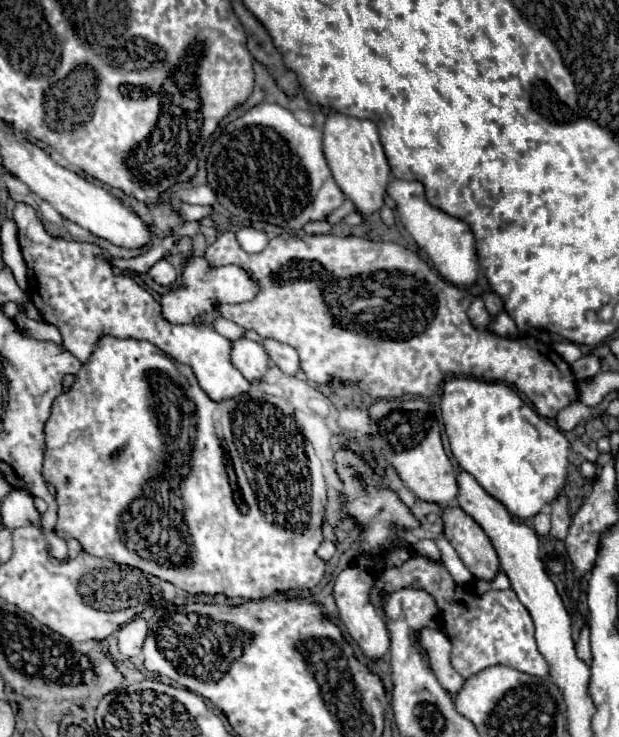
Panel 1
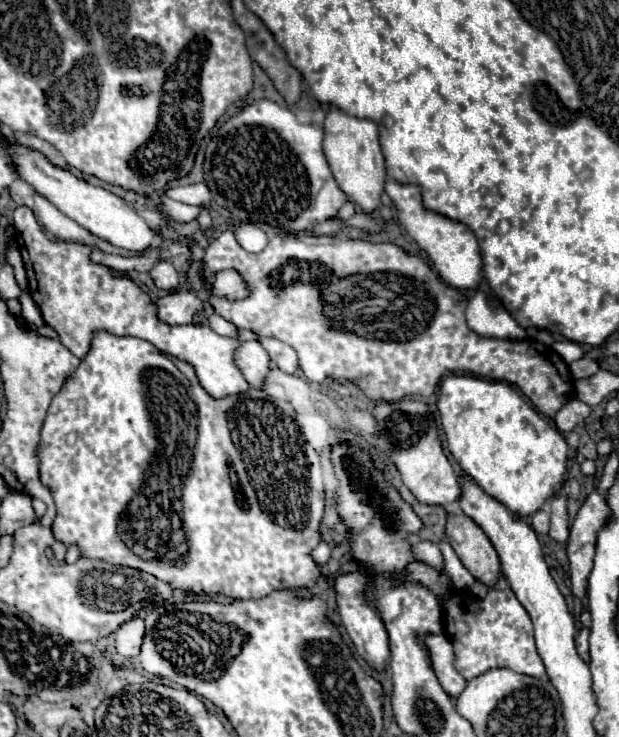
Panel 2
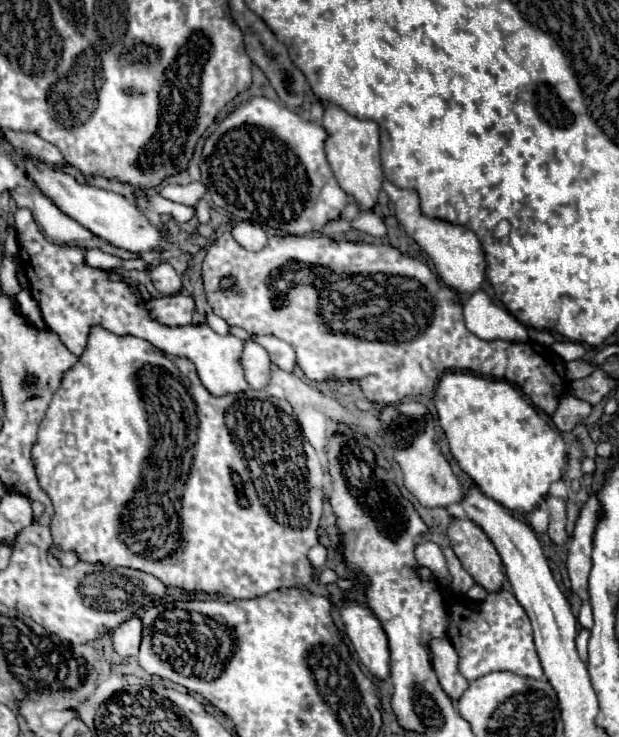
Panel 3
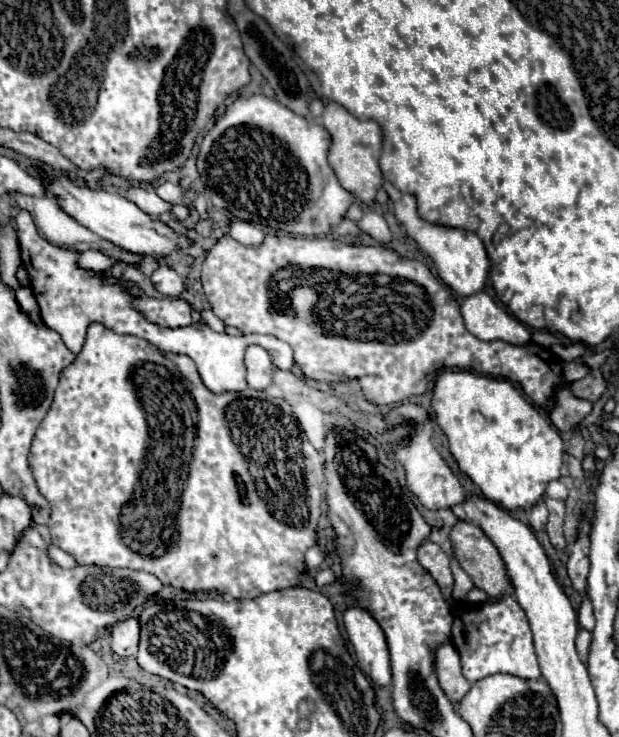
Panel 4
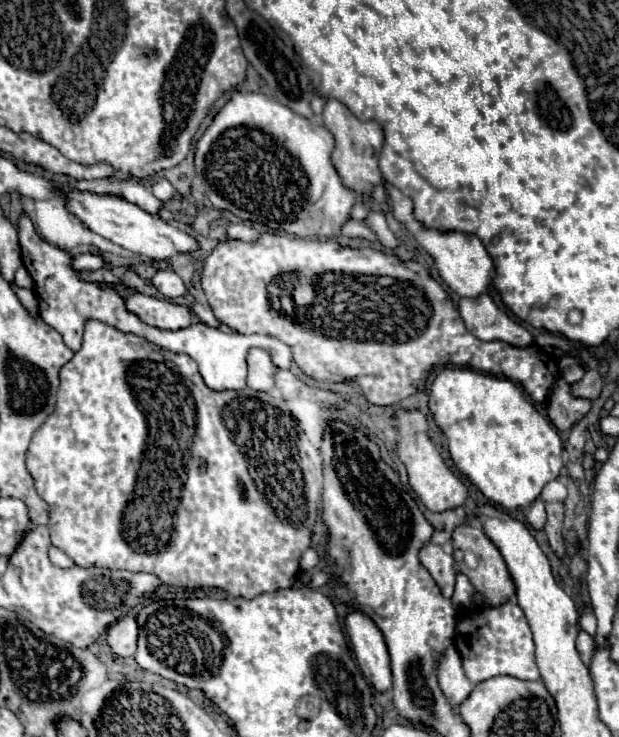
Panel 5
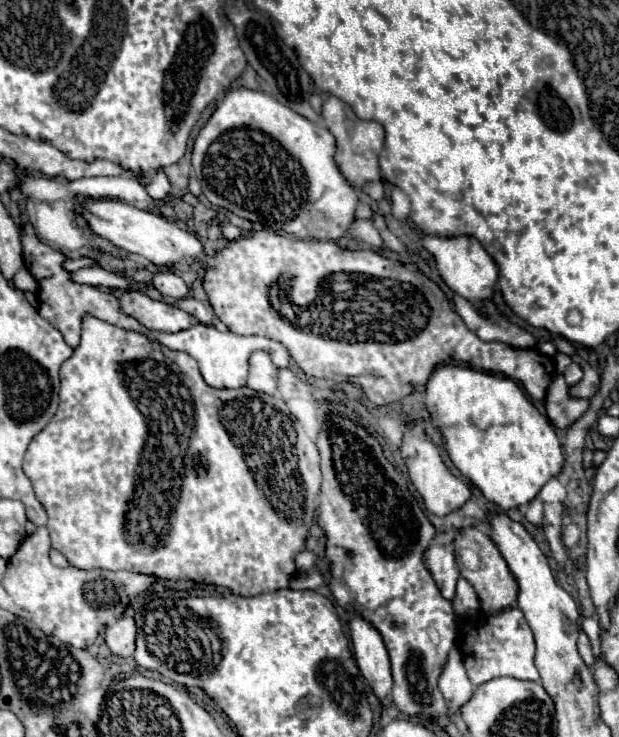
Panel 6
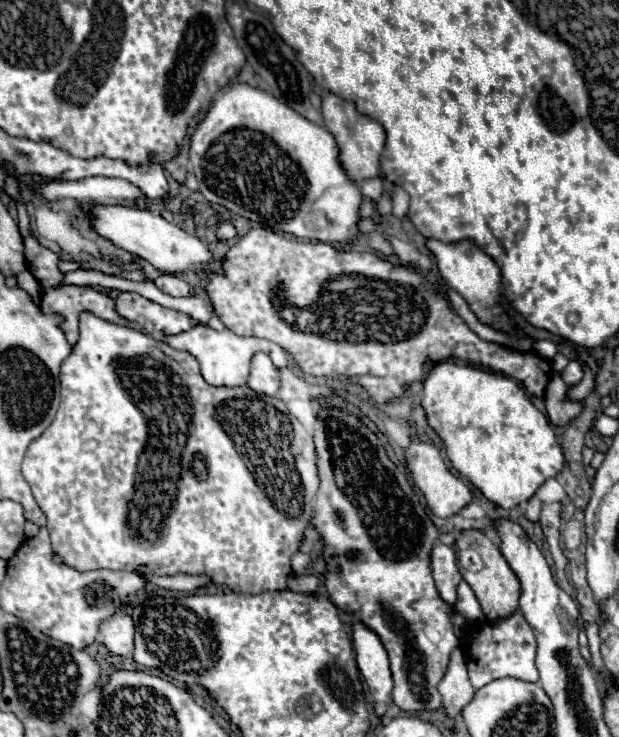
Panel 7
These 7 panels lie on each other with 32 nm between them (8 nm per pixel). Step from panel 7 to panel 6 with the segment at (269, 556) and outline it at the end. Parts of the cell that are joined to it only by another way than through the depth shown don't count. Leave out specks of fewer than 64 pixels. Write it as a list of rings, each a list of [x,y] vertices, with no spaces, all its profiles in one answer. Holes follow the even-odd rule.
[[[92,316],[84,318],[82,342],[60,368],[60,382],[62,382],[60,406],[52,416],[52,420],[46,424],[46,428],[32,438],[24,460],[24,472],[32,480],[34,492],[48,512],[48,530],[52,546],[60,550],[70,560],[72,566],[82,570],[106,568],[106,570],[142,572],[142,574],[152,574],[160,580],[172,580],[172,582],[188,580],[192,584],[222,586],[238,596],[258,596],[264,592],[288,588],[290,578],[296,574],[294,560],[306,548],[308,530],[316,520],[316,500],[322,482],[318,448],[306,436],[300,422],[290,414],[286,414],[286,408],[272,402],[272,396],[260,394],[246,386],[238,390],[210,388],[198,372],[194,376],[184,374],[180,366],[162,352],[164,348],[148,340],[146,336],[116,328]]]

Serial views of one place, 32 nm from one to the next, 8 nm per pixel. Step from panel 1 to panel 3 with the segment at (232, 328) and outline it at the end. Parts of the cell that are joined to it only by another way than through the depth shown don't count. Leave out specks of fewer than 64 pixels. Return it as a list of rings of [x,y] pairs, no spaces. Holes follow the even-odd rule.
[[[208,312],[206,320],[208,320],[208,326],[210,326],[214,332],[218,332],[218,334],[230,334],[230,326],[228,326],[228,322],[226,322],[226,320],[222,320],[220,316],[216,316],[216,314]]]

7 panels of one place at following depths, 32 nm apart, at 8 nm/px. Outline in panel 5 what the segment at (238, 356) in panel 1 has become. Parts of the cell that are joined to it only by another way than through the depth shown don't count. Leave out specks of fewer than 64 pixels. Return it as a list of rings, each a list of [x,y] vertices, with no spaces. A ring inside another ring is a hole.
[[[252,348],[246,356],[246,362],[248,362],[248,388],[268,392],[274,386],[274,372],[276,372],[270,354],[262,348]]]

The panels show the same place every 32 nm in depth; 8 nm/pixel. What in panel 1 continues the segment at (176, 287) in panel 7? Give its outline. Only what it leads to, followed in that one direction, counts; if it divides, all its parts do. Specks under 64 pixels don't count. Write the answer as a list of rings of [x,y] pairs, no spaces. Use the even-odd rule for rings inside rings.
[[[158,260],[150,270],[148,270],[148,276],[156,282],[156,284],[162,284],[162,286],[172,286],[176,280],[178,280],[178,274],[176,270],[172,268],[172,264],[168,260]]]

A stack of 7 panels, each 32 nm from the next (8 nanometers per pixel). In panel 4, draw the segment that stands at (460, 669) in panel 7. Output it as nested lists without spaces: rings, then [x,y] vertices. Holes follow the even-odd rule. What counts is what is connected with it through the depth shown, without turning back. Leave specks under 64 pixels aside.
[[[446,642],[436,648],[436,674],[444,694],[452,702],[460,702],[470,688],[470,682],[460,672],[460,658],[456,648]]]

